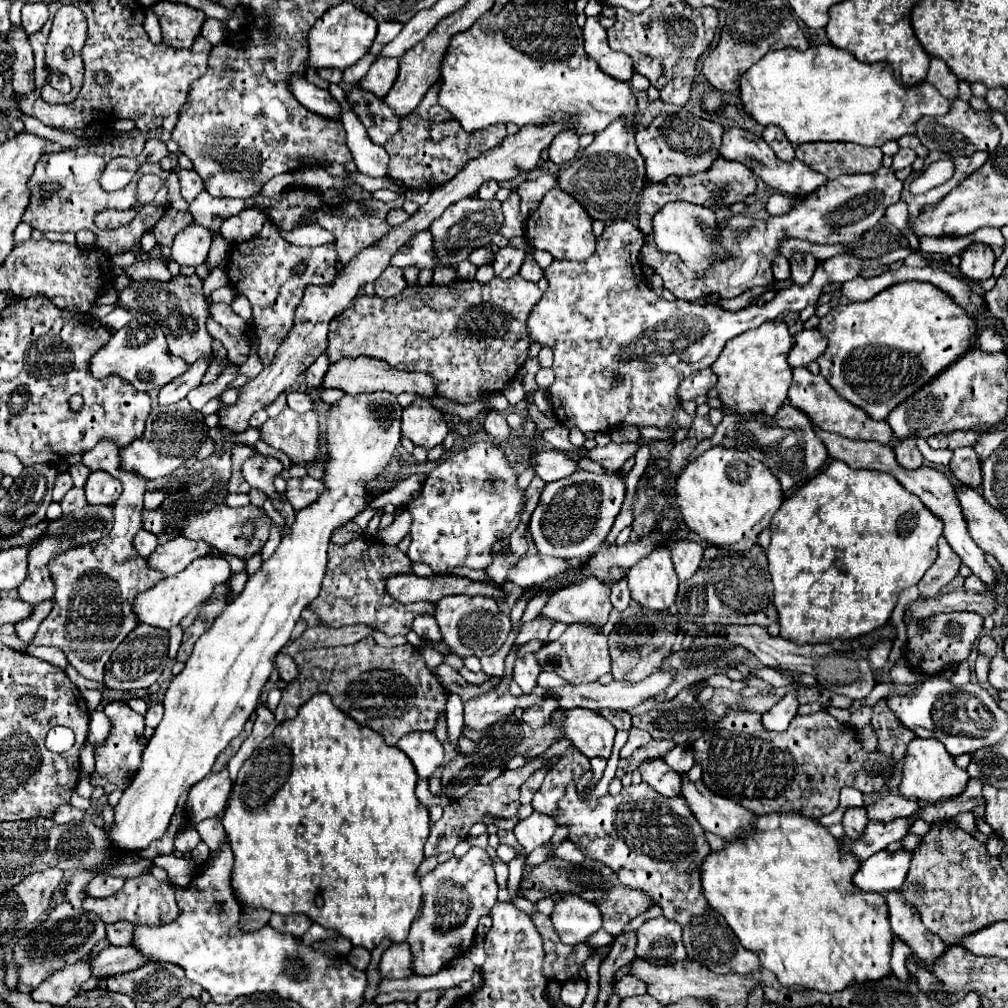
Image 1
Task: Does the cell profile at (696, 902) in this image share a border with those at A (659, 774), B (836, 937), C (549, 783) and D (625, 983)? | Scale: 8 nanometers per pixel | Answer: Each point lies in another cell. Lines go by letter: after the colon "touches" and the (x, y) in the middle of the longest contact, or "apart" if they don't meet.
A: touches (660, 792)
B: touches (700, 880)
C: touches (562, 797)
D: apart

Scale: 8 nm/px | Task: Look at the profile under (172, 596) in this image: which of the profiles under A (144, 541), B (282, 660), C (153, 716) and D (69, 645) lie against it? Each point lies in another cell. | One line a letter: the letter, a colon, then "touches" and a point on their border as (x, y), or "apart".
A: apart
B: apart
C: apart
D: touches (139, 594)

